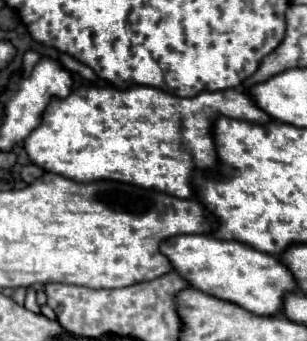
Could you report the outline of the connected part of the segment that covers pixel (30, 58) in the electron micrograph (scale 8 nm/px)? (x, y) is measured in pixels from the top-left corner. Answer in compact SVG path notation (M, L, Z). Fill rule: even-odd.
M29 50L24 54L23 57L23 69L24 69L24 77L27 78L32 71L32 68L38 63L40 60L40 55L33 51Z

